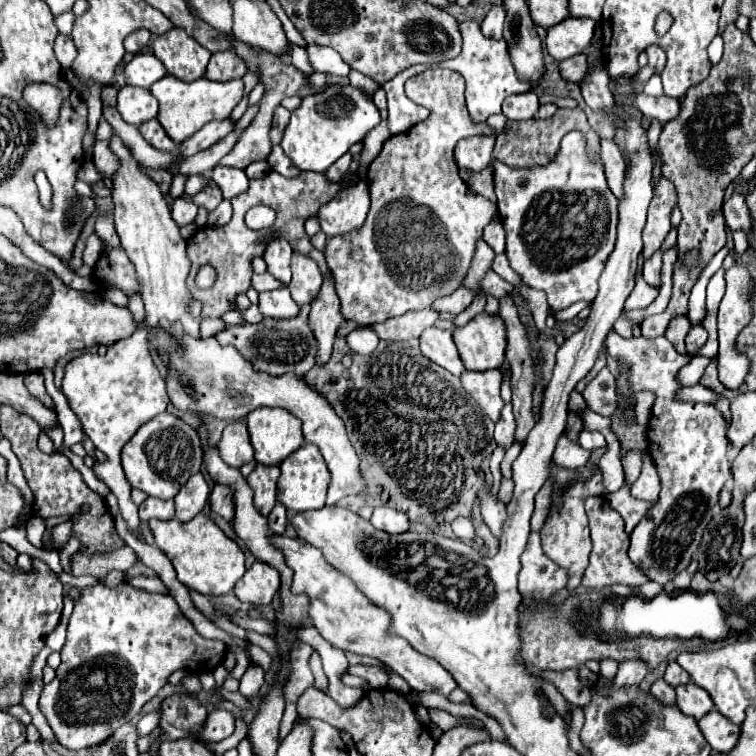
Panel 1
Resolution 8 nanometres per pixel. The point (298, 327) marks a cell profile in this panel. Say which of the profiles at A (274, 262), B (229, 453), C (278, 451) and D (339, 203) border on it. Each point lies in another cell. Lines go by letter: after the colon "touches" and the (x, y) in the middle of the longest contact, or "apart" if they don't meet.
A: apart
B: apart
C: apart
D: apart

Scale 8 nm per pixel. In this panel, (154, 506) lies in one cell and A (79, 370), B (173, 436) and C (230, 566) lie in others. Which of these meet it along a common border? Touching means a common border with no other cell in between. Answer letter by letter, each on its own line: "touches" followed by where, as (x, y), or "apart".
A: touches (138, 514)
B: touches (160, 498)
C: touches (161, 519)

